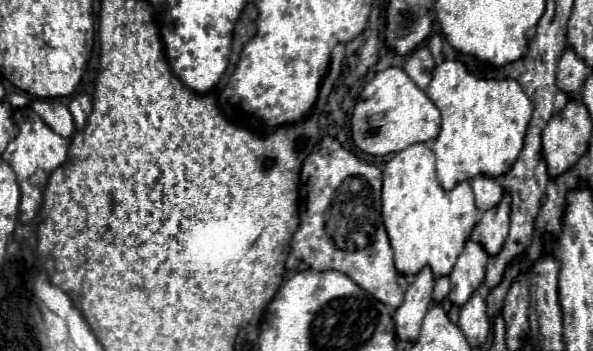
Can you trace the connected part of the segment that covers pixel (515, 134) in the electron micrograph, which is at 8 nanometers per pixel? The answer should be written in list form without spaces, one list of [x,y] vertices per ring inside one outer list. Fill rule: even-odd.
[[[444,61],[436,67],[426,95],[442,111],[442,129],[432,143],[436,175],[442,189],[450,191],[458,183],[478,175],[500,177],[510,171],[522,149],[534,109],[514,79],[484,79],[460,61]]]

